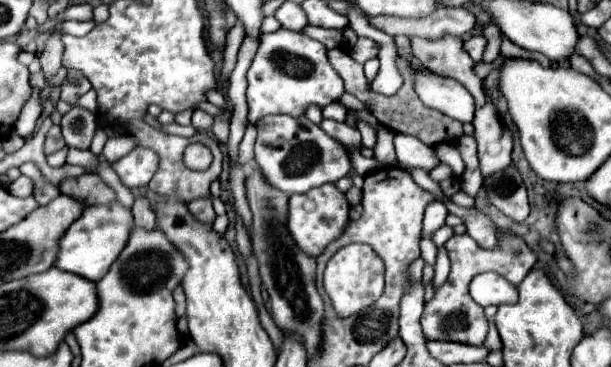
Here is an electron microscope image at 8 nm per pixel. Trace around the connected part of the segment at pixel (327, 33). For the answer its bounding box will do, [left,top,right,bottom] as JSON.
[300,24,344,50]

